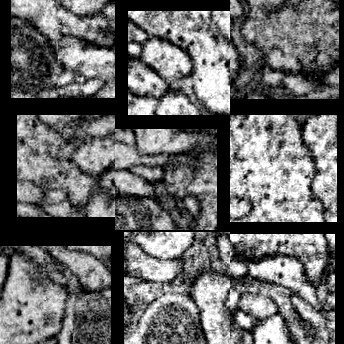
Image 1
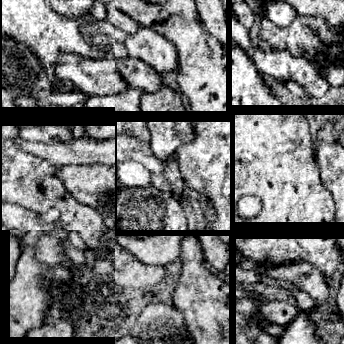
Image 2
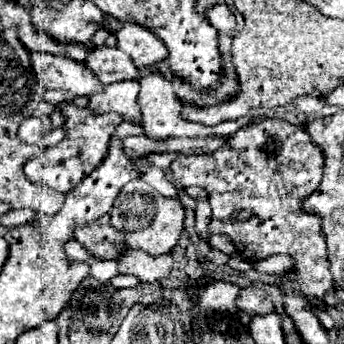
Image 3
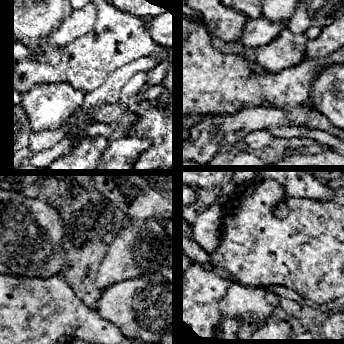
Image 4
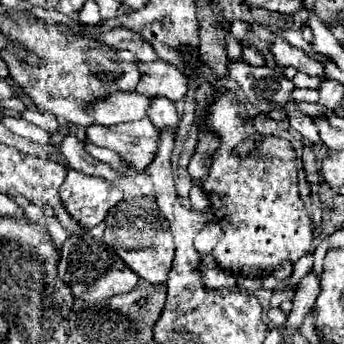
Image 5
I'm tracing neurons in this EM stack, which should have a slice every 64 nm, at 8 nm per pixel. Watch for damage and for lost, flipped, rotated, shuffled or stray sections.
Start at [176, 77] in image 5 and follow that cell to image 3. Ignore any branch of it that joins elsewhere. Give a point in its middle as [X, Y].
[145, 50]

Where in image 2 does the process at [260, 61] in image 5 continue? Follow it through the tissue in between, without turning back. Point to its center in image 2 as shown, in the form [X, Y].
[245, 16]

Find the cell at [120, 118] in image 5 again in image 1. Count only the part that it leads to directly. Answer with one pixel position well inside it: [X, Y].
[76, 55]

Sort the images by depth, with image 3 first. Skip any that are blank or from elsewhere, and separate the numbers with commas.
3, 1, 2, 4, 5

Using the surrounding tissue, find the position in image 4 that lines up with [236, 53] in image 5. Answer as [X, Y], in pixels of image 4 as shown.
[261, 128]

